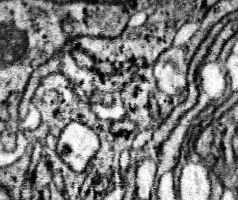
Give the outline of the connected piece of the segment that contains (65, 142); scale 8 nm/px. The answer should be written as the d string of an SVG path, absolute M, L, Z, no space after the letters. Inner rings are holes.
M70 122L58 138L58 154L74 172L82 172L98 148L96 132L82 122Z

